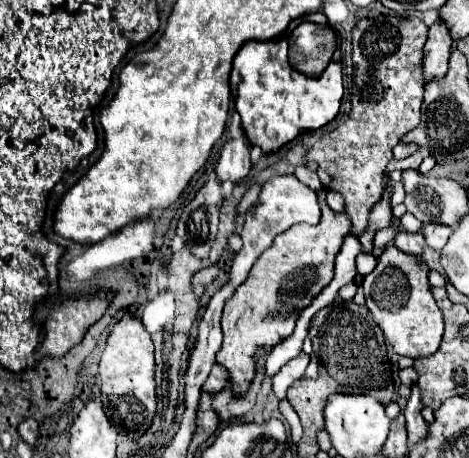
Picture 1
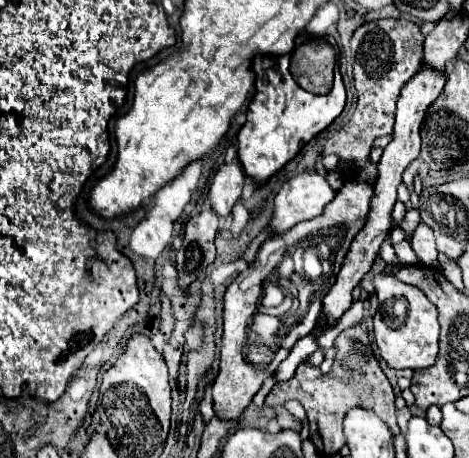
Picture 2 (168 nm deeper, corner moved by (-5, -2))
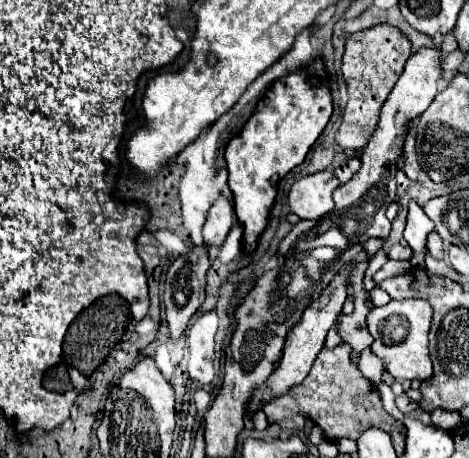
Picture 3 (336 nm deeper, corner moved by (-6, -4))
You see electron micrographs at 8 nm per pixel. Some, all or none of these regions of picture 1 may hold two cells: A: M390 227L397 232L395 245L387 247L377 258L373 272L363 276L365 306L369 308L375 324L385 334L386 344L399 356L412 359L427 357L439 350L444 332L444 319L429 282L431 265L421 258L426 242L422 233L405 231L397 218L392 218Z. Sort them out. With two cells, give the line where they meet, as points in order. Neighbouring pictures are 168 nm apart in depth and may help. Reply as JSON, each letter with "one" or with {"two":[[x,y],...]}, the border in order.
{"A":{"two":[[395,246],[408,252],[420,256]]}}

